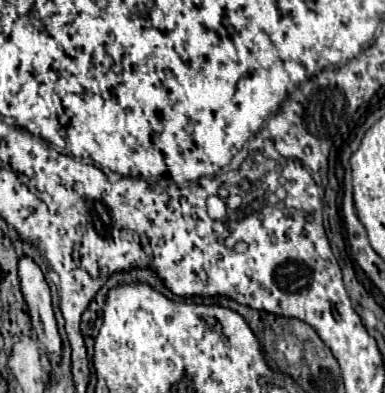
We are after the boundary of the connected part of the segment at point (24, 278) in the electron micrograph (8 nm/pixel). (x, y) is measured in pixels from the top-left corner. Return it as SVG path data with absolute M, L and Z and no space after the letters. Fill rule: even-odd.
M22 256L18 262L18 272L20 272L20 284L22 284L22 294L30 306L30 316L32 316L32 326L38 334L38 340L48 348L50 358L54 362L60 360L60 334L56 328L54 312L52 312L52 296L50 296L50 286L44 278L44 272L40 266L28 258Z

